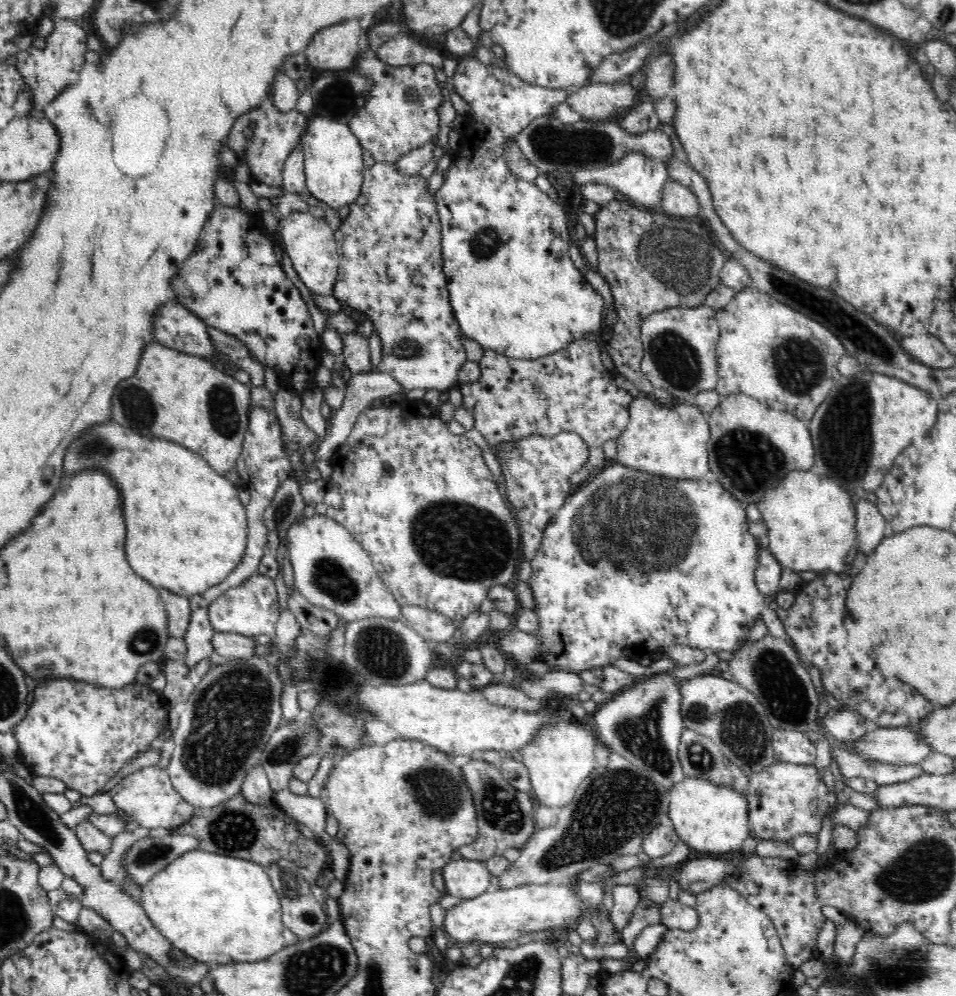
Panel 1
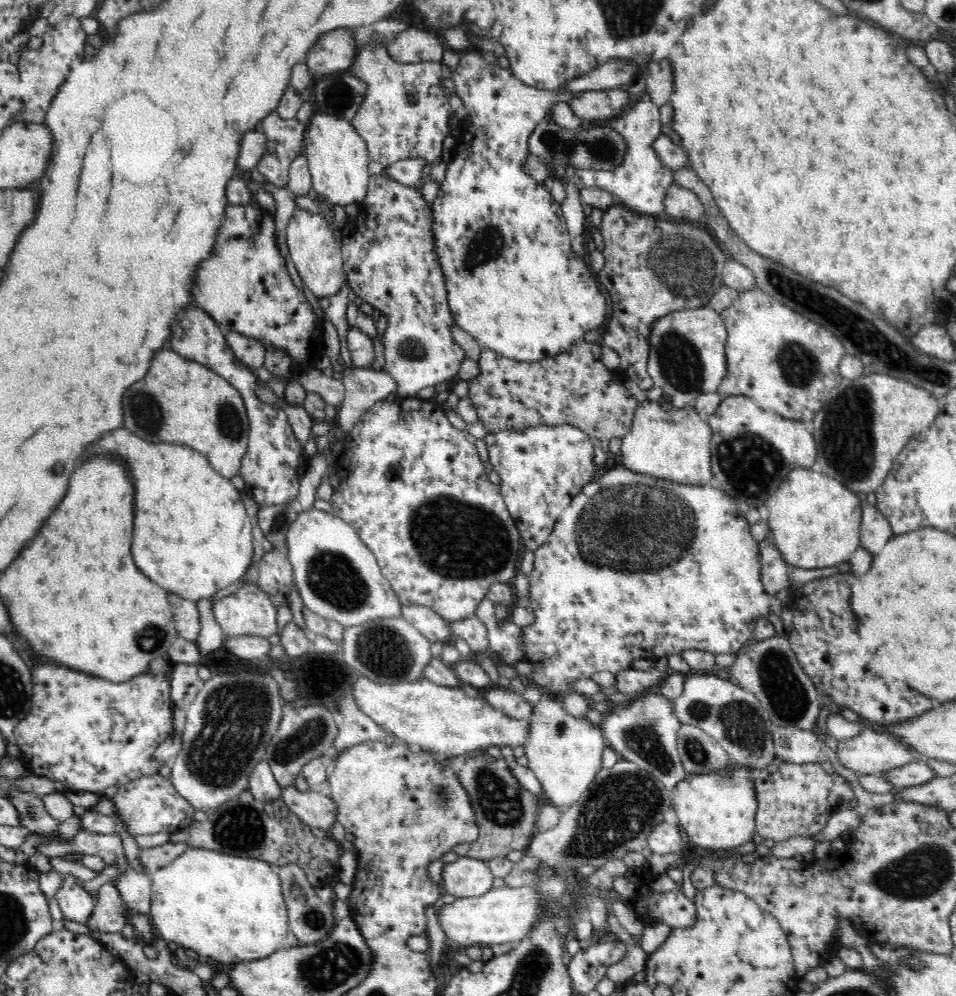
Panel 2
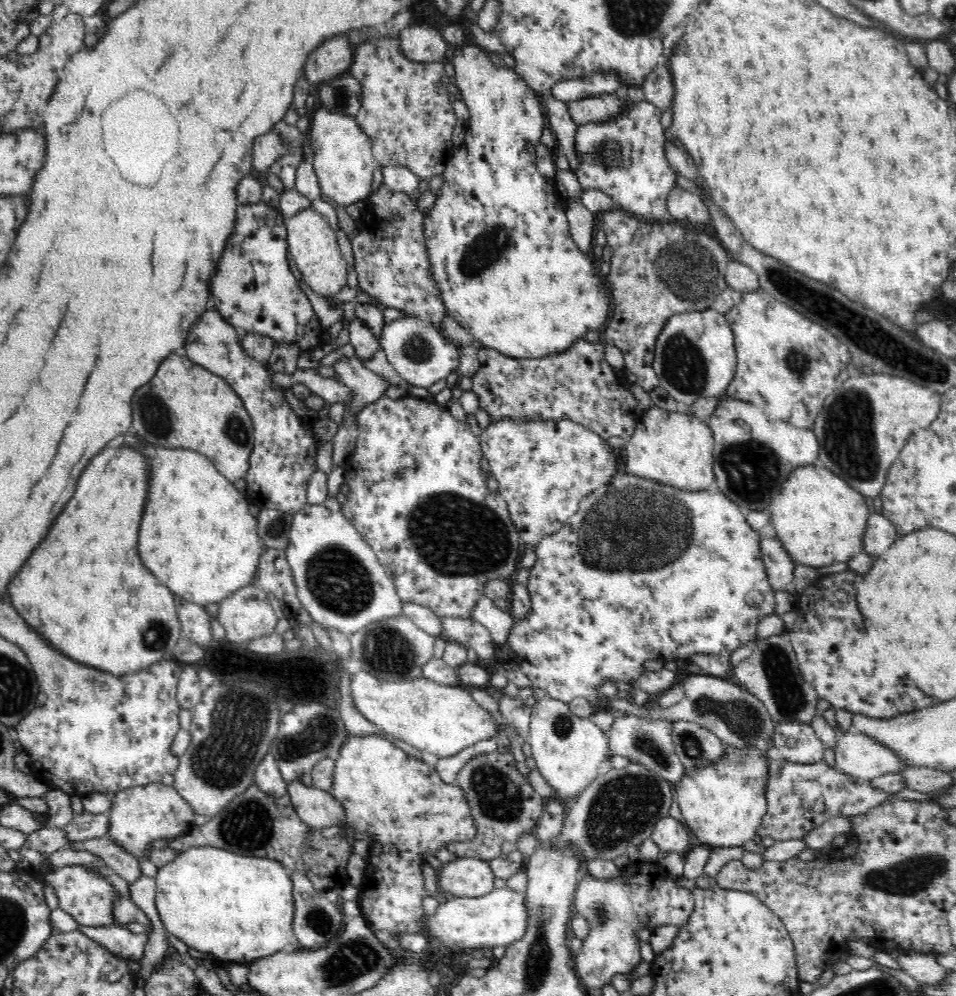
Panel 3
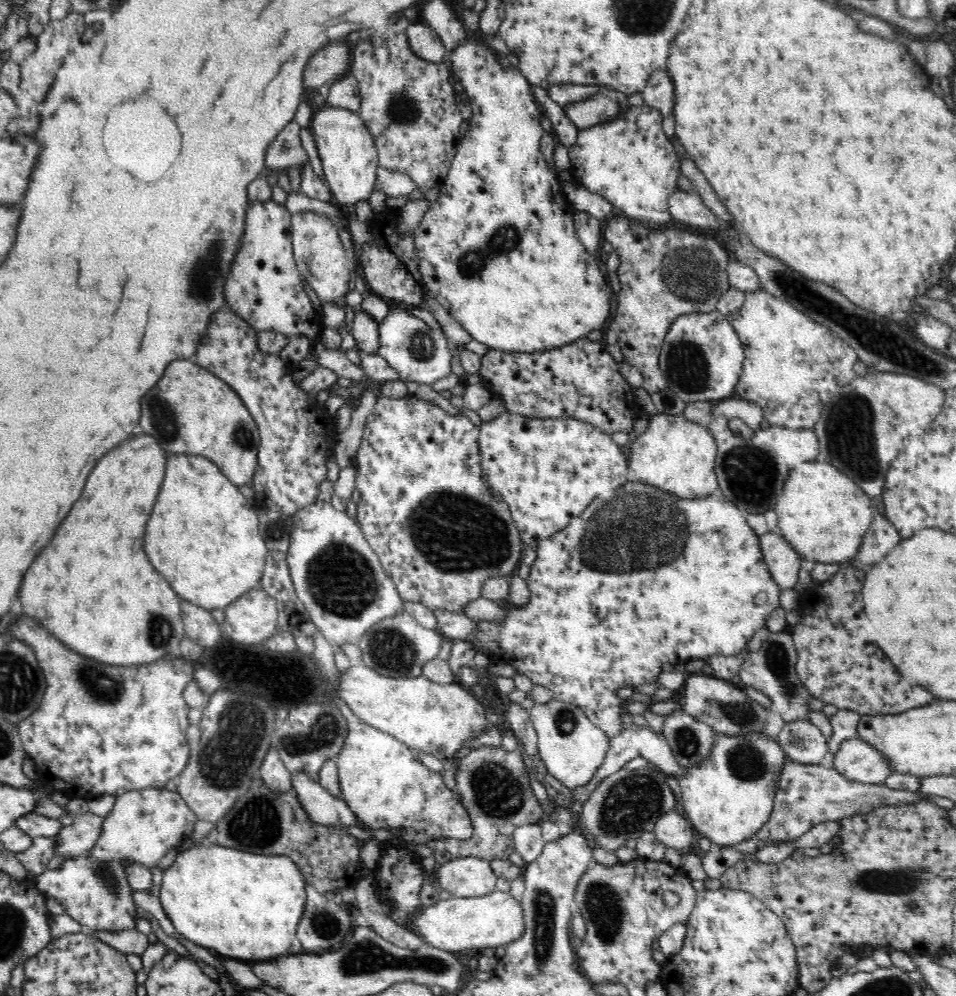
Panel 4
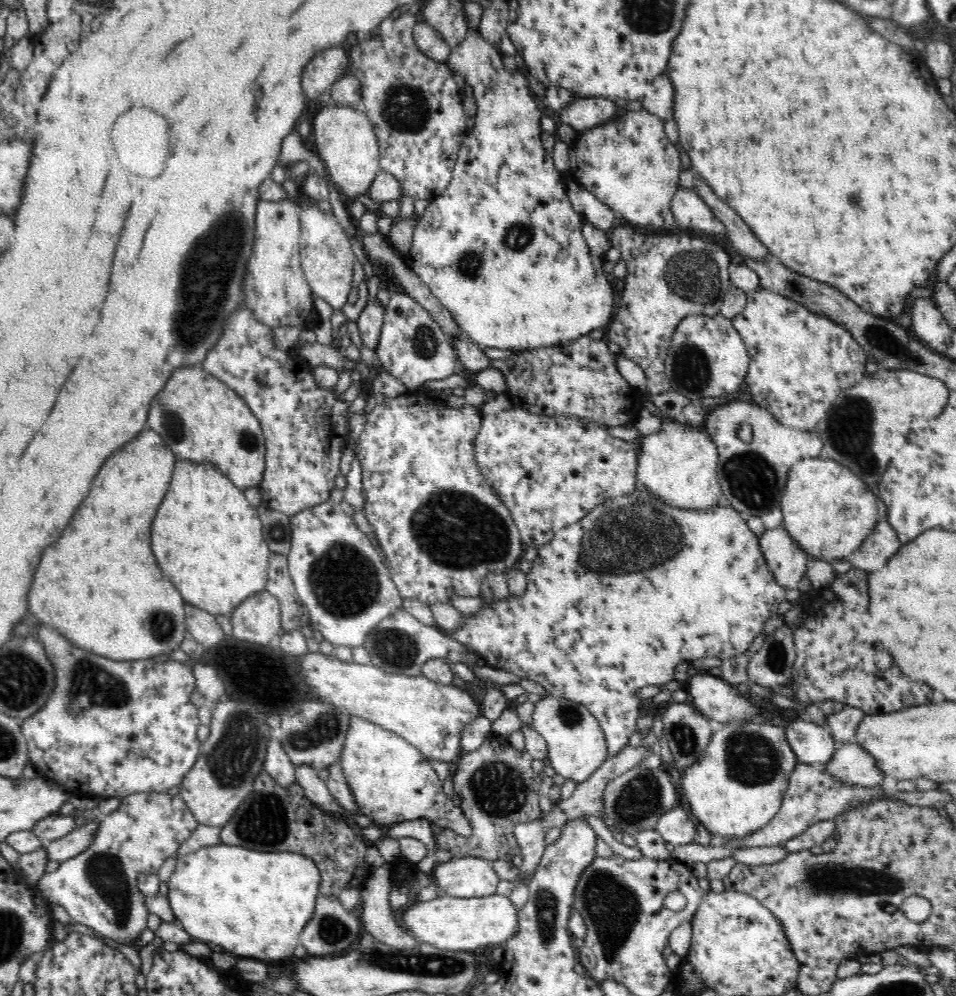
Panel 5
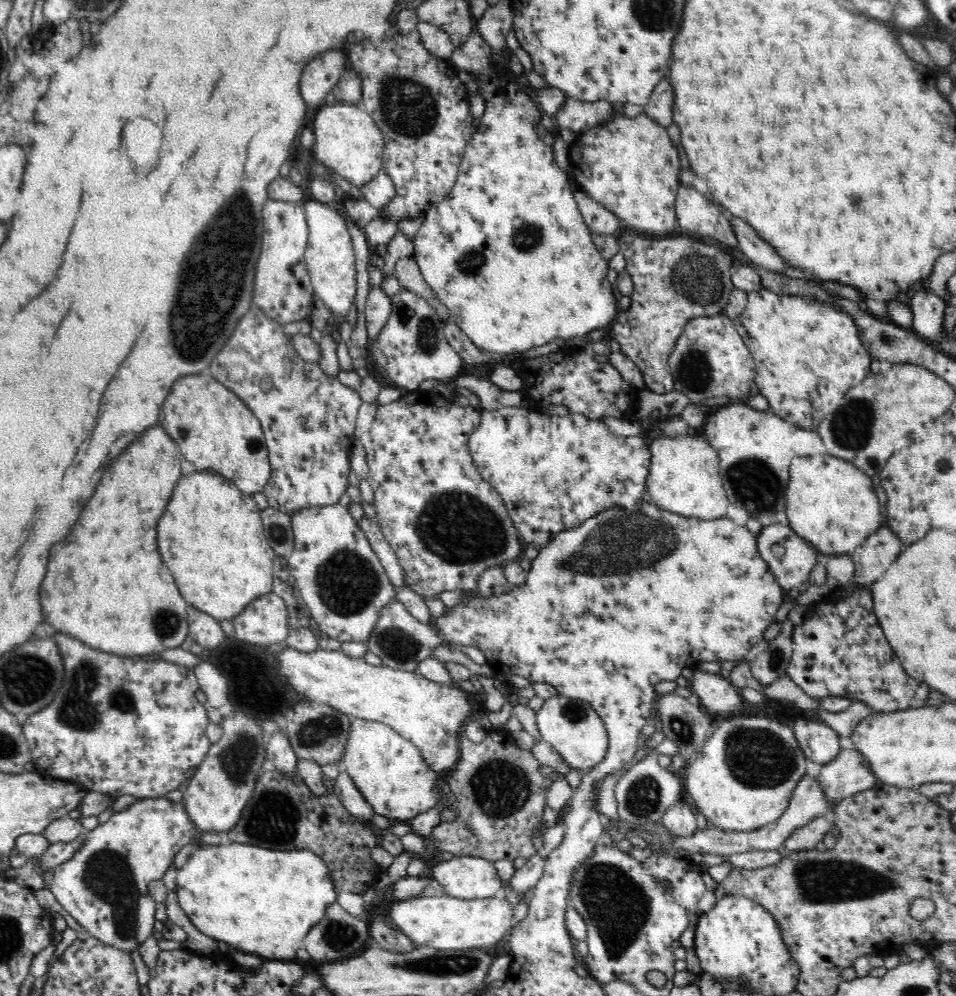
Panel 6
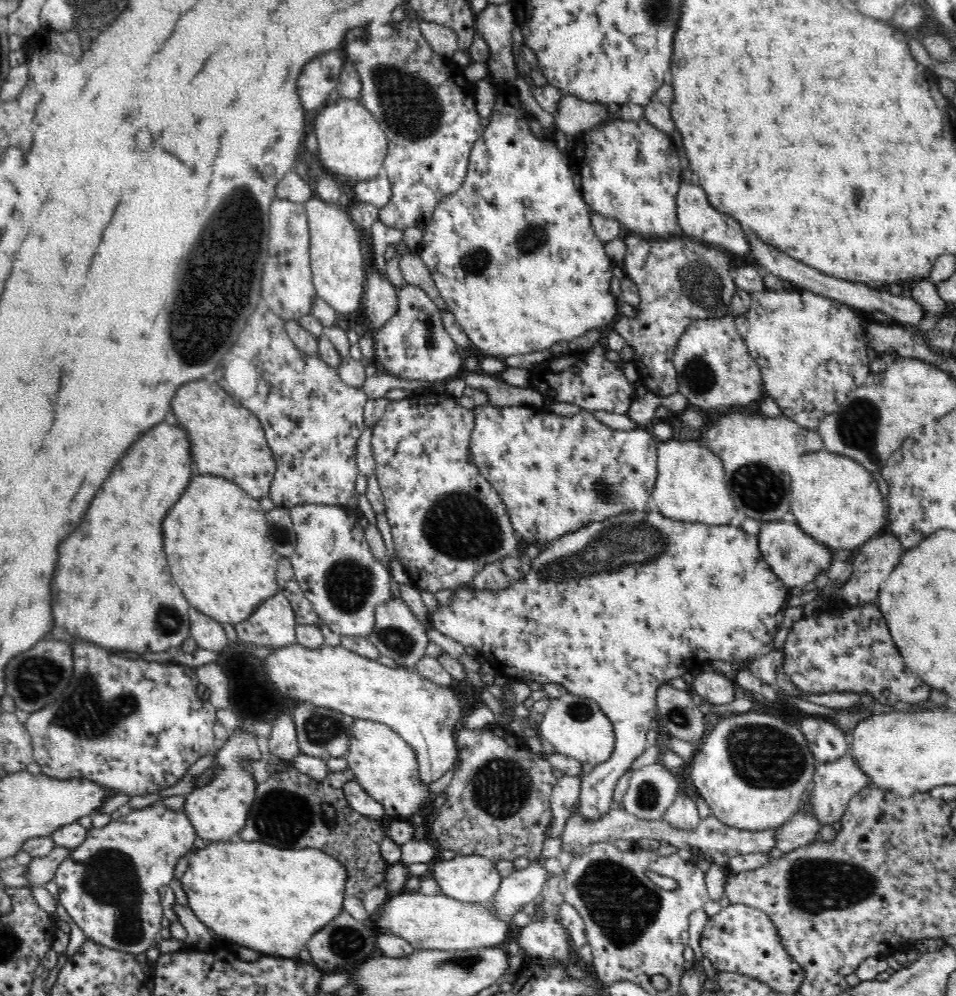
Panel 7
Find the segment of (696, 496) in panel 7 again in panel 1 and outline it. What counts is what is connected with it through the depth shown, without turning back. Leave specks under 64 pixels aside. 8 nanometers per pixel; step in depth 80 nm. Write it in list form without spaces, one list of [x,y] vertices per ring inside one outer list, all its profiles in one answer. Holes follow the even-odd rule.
[[[651,397],[632,398],[630,420],[617,443],[616,463],[676,480],[698,480],[708,474],[710,429],[705,414],[690,401],[661,406]]]

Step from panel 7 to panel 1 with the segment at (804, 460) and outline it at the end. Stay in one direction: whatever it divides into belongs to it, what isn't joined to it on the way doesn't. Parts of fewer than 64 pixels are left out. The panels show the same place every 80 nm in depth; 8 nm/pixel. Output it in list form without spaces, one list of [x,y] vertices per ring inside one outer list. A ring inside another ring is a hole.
[[[790,472],[780,484],[776,484],[766,500],[760,504],[766,504],[762,512],[762,520],[766,520],[769,530],[768,550],[782,565],[782,568],[791,568],[795,572],[804,570],[838,570],[844,566],[844,560],[852,546],[856,544],[856,509],[852,497],[837,482],[832,482],[827,476],[818,476],[814,472]]]

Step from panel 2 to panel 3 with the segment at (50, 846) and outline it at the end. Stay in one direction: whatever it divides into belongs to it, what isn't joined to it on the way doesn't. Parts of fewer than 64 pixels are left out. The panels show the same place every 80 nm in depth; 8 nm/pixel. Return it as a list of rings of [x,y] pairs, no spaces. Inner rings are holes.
[[[107,835],[102,836],[102,838],[84,840],[84,842],[74,842],[74,844],[69,842],[68,847],[73,850],[89,850],[92,854],[104,859],[105,864],[129,884],[136,882],[144,875],[135,855],[118,846]]]

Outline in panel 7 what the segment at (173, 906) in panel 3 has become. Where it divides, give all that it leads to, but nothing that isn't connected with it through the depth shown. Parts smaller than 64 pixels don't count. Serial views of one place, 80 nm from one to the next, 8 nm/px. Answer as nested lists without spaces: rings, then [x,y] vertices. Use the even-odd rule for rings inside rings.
[[[241,840],[239,842],[221,842],[206,843],[202,849],[195,849],[189,854],[189,865],[181,878],[181,885],[186,891],[186,899],[192,912],[214,932],[218,938],[234,942],[240,946],[244,946],[250,950],[260,953],[261,955],[270,955],[284,958],[297,958],[300,951],[305,950],[308,941],[326,927],[340,912],[343,910],[344,904],[344,888],[346,886],[346,867],[334,859],[334,857],[326,856],[324,852],[320,852],[315,848],[278,848],[270,844],[258,842],[250,842]]]

